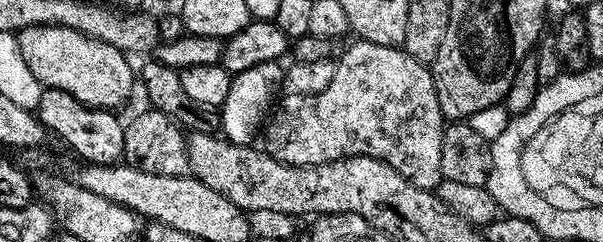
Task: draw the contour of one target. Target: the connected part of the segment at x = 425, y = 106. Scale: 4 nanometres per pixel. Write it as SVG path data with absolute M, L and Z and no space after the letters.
M362 39L356 42L356 45L346 46L346 56L338 62L333 83L329 83L325 91L304 97L287 95L278 102L265 125L266 152L290 165L320 165L323 161L340 161L342 157L376 157L388 165L393 161L393 151L415 151L415 143L421 141L429 143L431 181L438 186L445 177L445 118L439 102L437 77L435 81L434 75L426 69L428 66L399 45L382 45Z

